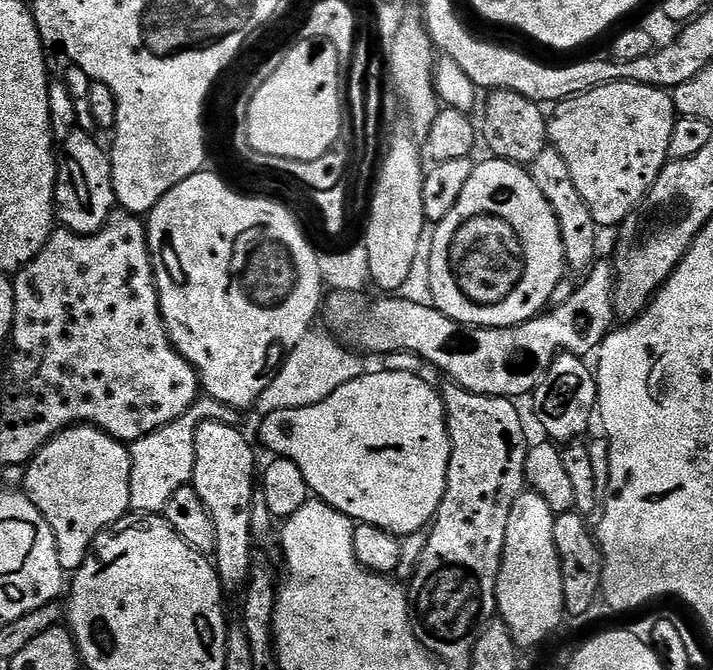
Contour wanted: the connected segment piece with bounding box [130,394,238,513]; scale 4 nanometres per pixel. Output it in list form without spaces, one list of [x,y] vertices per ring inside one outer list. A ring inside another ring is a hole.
[[[201,395],[174,422],[146,434],[130,444],[130,509],[132,512],[163,513],[166,502],[183,488],[189,487],[194,474],[194,438],[202,422],[213,420],[223,424],[236,424],[237,409],[218,402],[213,396]]]

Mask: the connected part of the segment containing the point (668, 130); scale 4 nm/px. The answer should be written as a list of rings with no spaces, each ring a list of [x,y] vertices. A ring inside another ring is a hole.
[[[614,80],[611,84],[603,84],[597,88],[590,89],[589,92],[583,92],[577,96],[572,96],[568,100],[562,100],[551,109],[547,117],[548,122],[548,144],[562,154],[566,161],[566,167],[570,170],[570,178],[574,178],[574,186],[578,186],[578,194],[582,194],[582,202],[586,202],[594,222],[601,228],[615,229],[623,224],[624,219],[639,208],[641,202],[648,196],[648,191],[654,186],[658,174],[669,163],[668,151],[670,150],[670,134],[674,134],[674,126],[678,119],[678,113],[671,95],[663,88],[655,88],[649,84],[635,84],[629,80]]]

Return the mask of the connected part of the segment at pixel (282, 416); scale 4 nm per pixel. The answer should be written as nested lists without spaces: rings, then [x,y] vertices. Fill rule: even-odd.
[[[365,371],[363,376],[354,378],[354,382],[346,382],[346,386],[338,386],[330,398],[318,402],[314,406],[302,406],[294,410],[274,410],[274,414],[263,417],[260,424],[260,440],[272,451],[273,457],[289,460],[302,470],[302,478],[306,478],[306,486],[309,493],[315,499],[334,506],[342,514],[346,514],[356,524],[369,524],[378,526],[382,530],[392,533],[397,538],[412,536],[415,532],[423,533],[436,518],[436,511],[446,494],[446,482],[448,481],[448,467],[450,466],[450,434],[448,433],[448,412],[444,408],[444,397],[436,392],[424,381],[420,374],[402,374],[401,372]]]

